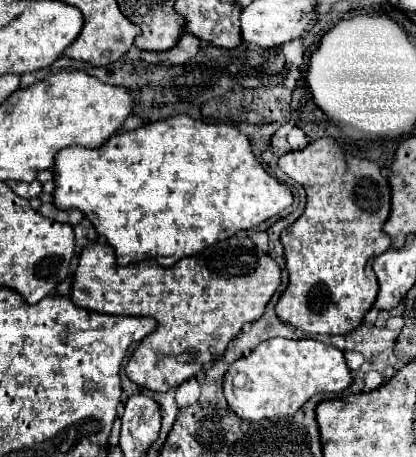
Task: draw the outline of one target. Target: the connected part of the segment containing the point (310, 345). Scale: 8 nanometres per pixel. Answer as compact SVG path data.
M268 339L248 357L234 361L224 377L224 397L230 409L246 421L294 415L316 393L340 393L352 383L344 353L316 339Z

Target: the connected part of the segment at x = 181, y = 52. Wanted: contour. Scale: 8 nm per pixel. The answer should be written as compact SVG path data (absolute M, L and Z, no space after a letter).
M182 33L178 43L172 49L158 51L158 53L142 51L140 57L146 63L154 63L154 65L180 65L180 63L186 63L188 59L192 59L198 53L198 47L200 47L200 39L196 39L194 35Z

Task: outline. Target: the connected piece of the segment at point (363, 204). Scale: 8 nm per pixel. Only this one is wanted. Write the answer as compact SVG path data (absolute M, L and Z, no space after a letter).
M322 137L308 143L300 151L284 153L278 159L278 167L304 187L308 201L298 221L286 227L280 235L286 257L288 287L276 303L276 315L308 335L346 335L362 323L362 317L368 313L378 293L378 281L372 271L372 259L390 247L390 237L382 231L382 225L390 215L388 181L386 177L382 177L380 167L376 167L374 161L348 161L348 155L332 137Z

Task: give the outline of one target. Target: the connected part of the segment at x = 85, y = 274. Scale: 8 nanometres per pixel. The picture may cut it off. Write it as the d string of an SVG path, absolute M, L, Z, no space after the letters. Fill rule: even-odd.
M232 237L224 243L212 245L200 255L184 257L174 267L160 267L154 259L146 259L132 265L118 265L114 251L104 243L88 243L80 257L72 281L70 299L74 305L108 315L150 315L156 319L158 327L134 349L130 363L126 365L126 375L132 383L146 387L156 393L170 391L182 381L194 377L208 363L222 357L226 345L240 333L244 323L252 323L264 313L266 303L276 293L280 285L280 267L276 261L256 251L256 245L248 237Z

